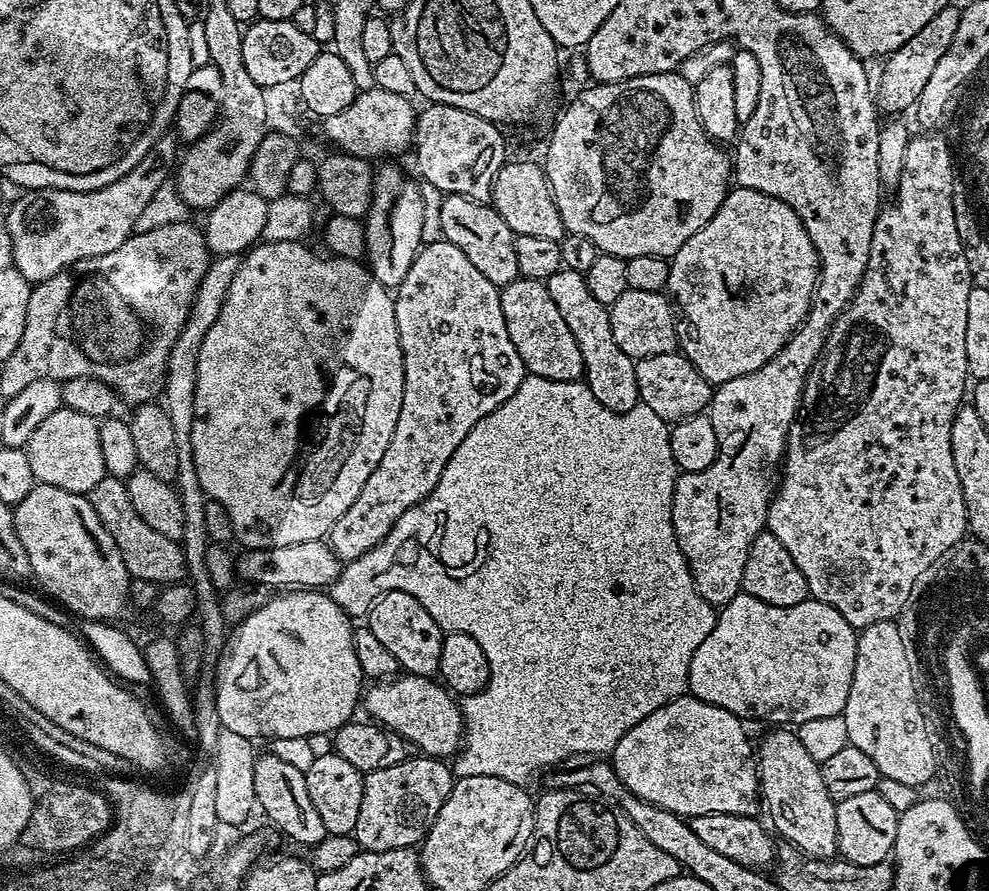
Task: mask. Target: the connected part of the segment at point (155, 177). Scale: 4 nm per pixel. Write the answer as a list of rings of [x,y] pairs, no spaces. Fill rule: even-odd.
[[[175,131],[164,132],[133,170],[110,186],[96,191],[42,188],[23,193],[24,196],[6,212],[12,243],[12,263],[22,278],[35,286],[74,262],[118,250],[118,246],[122,246],[122,242],[132,235],[138,215],[148,206],[158,188],[173,175],[180,156],[178,146],[180,139]]]

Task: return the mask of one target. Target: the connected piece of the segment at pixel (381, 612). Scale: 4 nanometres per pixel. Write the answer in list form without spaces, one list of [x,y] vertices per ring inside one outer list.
[[[388,592],[369,610],[366,626],[378,637],[378,642],[398,658],[401,669],[409,676],[435,677],[440,670],[442,658],[442,642],[445,633],[440,631],[438,622],[430,618],[426,606],[418,602],[418,598],[410,598],[410,594]]]

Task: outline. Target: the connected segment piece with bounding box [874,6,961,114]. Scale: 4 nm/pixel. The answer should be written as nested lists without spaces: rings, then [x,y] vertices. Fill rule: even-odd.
[[[955,6],[943,8],[910,42],[906,42],[898,50],[894,50],[891,56],[883,61],[884,69],[880,72],[880,81],[874,84],[874,101],[877,109],[881,113],[892,112],[888,114],[904,114],[904,112],[915,105],[918,94],[922,94],[922,89],[926,86],[926,81],[934,71],[934,66],[938,66],[938,61],[946,50],[950,50],[950,42],[954,39],[954,33],[958,31],[958,22],[960,21],[961,9]]]

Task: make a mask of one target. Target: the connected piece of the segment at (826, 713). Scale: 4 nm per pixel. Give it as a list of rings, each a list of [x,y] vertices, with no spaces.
[[[741,591],[740,595],[734,597],[730,603],[723,605],[719,609],[716,621],[714,622],[714,630],[710,630],[710,634],[706,634],[706,638],[702,642],[702,646],[698,646],[698,650],[694,650],[694,658],[690,658],[690,674],[688,675],[688,692],[693,696],[697,696],[702,702],[710,702],[710,706],[722,706],[722,710],[730,710],[730,714],[741,718],[752,720],[769,720],[769,725],[772,726],[798,726],[802,722],[811,722],[813,718],[830,718],[831,716],[841,715],[846,706],[846,698],[850,698],[850,682],[854,678],[854,662],[856,661],[856,637],[858,635],[857,629],[850,626],[850,622],[846,622],[846,618],[842,618],[842,614],[838,614],[838,610],[834,610],[834,606],[826,606],[822,602],[814,599],[806,599],[798,602],[798,606],[770,606],[766,602],[762,602],[758,598],[754,598],[749,592]]]

